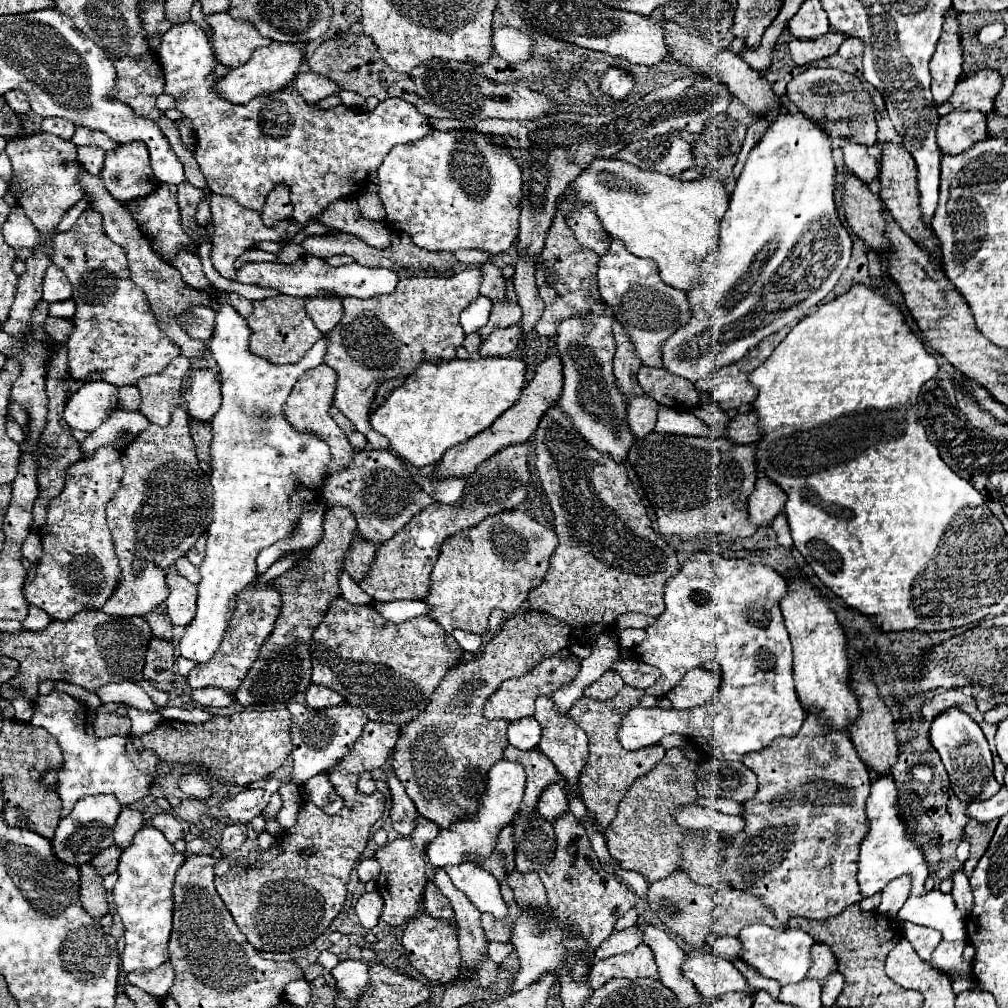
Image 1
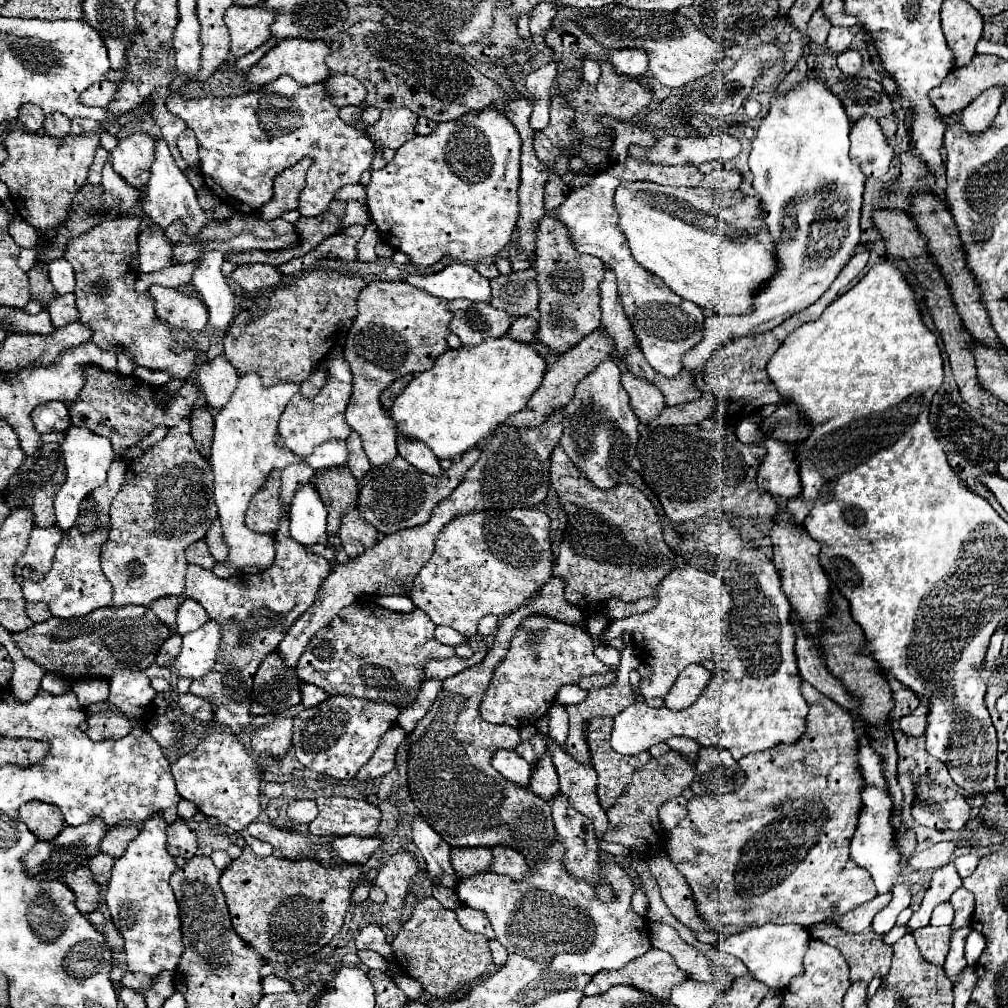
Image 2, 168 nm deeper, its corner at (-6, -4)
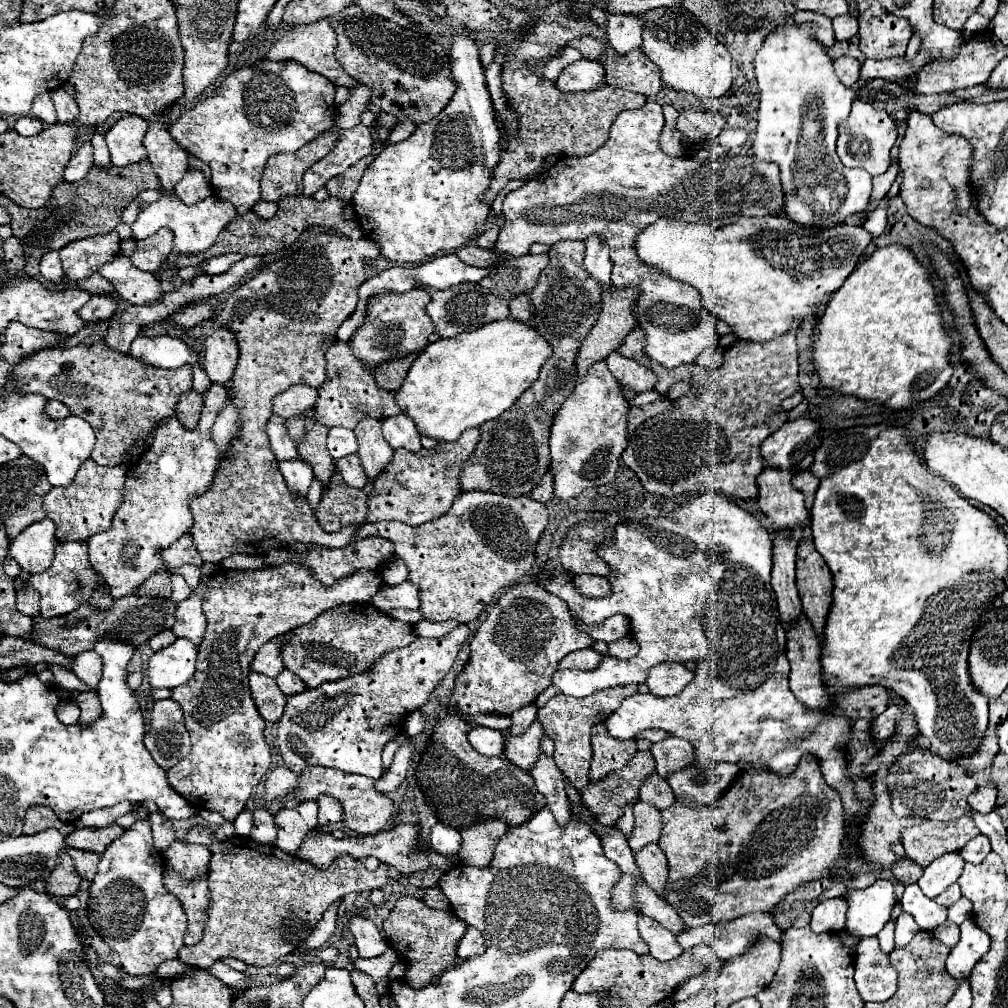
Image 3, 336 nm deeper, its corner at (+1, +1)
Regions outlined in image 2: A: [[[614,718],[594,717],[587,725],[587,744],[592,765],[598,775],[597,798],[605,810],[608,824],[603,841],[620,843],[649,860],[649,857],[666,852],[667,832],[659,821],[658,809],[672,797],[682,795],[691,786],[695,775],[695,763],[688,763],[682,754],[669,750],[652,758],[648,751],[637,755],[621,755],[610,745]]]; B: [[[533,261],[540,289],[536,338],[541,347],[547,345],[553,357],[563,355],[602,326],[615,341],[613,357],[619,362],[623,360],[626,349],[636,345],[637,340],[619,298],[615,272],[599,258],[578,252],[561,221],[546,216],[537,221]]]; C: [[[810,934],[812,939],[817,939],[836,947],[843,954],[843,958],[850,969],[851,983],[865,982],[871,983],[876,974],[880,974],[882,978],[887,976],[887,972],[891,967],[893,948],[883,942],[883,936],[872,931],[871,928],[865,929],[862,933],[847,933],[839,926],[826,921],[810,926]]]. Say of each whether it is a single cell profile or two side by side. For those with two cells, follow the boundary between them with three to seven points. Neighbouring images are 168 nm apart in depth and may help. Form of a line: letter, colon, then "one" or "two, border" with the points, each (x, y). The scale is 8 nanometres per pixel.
A: two, border (652, 758), (631, 775), (619, 796), (605, 810)
B: two, border (604, 264), (603, 275), (598, 283), (601, 325)
C: one

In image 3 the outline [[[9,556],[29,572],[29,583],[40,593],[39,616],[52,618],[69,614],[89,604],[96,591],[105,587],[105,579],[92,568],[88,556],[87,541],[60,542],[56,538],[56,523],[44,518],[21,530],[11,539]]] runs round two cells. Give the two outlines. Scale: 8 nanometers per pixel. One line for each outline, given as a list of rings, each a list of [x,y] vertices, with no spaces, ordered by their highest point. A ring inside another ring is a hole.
[[[46,517],[11,539],[9,556],[22,570],[38,574],[51,566],[56,544],[56,523]]]
[[[57,541],[51,566],[45,572],[31,574],[29,578],[29,583],[40,593],[39,616],[44,618],[69,614],[89,604],[96,591],[106,586],[105,579],[90,564],[87,541]]]

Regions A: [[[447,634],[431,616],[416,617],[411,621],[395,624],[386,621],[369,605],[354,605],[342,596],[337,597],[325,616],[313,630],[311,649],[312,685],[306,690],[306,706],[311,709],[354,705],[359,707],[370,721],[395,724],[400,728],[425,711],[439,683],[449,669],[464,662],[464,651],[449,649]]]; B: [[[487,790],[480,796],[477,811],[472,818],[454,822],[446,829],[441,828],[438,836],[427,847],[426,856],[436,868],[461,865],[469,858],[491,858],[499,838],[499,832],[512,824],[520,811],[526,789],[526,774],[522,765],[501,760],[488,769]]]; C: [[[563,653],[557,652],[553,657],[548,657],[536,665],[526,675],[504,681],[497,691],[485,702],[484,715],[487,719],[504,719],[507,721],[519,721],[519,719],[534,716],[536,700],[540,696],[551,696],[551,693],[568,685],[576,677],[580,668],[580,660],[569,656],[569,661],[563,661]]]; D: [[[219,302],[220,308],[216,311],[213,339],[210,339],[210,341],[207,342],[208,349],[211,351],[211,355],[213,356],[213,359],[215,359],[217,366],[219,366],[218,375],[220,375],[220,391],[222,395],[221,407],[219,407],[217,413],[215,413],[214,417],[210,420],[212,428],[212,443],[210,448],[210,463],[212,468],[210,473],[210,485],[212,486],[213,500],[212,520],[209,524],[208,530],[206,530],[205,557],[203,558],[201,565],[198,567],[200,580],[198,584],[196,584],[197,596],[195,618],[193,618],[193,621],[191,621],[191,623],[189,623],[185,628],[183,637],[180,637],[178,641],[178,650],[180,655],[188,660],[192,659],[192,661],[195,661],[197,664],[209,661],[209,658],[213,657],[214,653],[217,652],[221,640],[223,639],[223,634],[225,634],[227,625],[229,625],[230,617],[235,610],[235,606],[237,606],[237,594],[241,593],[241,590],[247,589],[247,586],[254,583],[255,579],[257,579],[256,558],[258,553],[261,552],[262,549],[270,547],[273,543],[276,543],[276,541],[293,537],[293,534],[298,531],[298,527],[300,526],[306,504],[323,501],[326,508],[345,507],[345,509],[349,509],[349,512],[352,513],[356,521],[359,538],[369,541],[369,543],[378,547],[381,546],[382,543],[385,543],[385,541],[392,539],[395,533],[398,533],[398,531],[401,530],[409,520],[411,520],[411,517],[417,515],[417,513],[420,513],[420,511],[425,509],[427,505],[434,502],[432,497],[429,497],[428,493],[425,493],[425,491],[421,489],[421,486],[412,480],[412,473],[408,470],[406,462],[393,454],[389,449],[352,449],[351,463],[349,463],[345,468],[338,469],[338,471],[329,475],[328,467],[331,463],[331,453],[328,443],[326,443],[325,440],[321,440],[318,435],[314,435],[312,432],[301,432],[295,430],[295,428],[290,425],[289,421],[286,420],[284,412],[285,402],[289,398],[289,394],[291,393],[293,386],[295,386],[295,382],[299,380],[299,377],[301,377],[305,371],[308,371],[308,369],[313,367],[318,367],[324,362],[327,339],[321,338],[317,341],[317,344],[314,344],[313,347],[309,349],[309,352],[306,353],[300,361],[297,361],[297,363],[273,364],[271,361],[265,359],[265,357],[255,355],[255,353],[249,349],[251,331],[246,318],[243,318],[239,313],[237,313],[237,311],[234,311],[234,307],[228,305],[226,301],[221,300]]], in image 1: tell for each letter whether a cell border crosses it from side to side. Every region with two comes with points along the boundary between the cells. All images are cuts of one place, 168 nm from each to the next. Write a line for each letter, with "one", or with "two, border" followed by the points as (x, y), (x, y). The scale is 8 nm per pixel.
A: two, border (312, 684), (328, 686), (335, 690), (346, 703)
B: one
C: one
D: two, border (329, 475), (325, 479), (320, 491), (321, 500)

